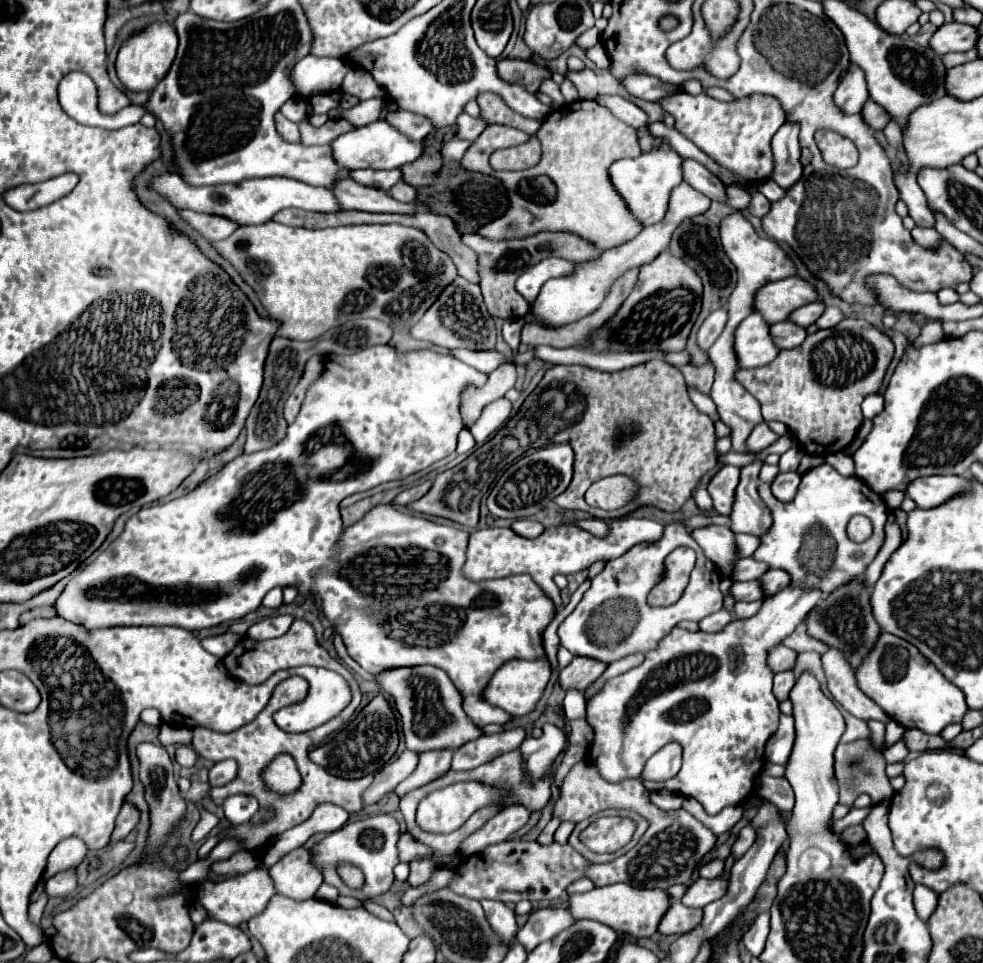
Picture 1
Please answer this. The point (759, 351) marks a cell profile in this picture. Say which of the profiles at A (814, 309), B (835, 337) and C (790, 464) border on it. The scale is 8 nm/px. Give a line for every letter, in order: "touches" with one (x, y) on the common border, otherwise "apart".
A: apart
B: touches (760, 366)
C: apart

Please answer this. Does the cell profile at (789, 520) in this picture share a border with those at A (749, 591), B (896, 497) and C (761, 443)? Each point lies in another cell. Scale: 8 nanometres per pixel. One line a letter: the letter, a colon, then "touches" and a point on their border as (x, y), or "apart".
A: apart
B: touches (885, 503)
C: apart

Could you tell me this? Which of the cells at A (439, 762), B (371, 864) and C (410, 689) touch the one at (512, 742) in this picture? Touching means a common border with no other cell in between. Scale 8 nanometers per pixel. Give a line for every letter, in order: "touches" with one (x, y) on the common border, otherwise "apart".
A: touches (451, 758)
B: apart
C: touches (468, 741)

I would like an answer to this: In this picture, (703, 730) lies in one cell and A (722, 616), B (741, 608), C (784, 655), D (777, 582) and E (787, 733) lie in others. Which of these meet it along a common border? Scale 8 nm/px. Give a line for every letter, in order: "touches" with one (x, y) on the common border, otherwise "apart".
A: touches (717, 630)
B: touches (752, 615)
C: touches (766, 658)
D: touches (777, 592)
E: touches (769, 738)

